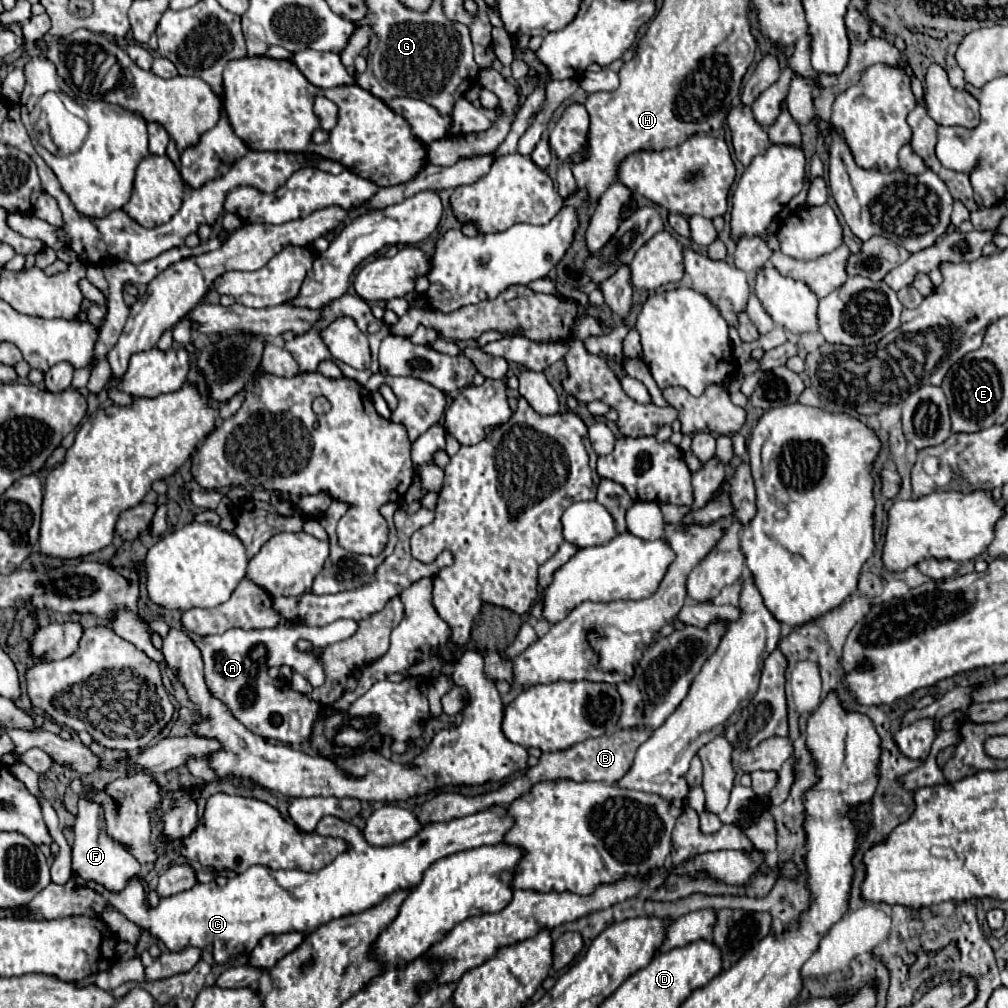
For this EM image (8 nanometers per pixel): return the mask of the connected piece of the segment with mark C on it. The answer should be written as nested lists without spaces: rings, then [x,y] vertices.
[[[494,806],[490,810],[484,812],[476,812],[472,816],[464,816],[464,818],[456,818],[456,820],[448,820],[448,822],[434,822],[434,824],[426,824],[418,834],[414,834],[412,838],[396,844],[396,846],[370,846],[362,832],[354,826],[348,824],[344,820],[338,820],[336,816],[324,816],[318,823],[315,832],[322,836],[332,836],[332,838],[342,838],[350,844],[350,848],[342,854],[338,854],[328,866],[324,866],[318,872],[302,872],[302,870],[270,870],[266,866],[250,866],[246,872],[238,874],[236,878],[224,878],[224,888],[212,880],[208,884],[194,884],[194,888],[180,892],[172,898],[162,898],[160,904],[156,908],[150,908],[144,900],[144,890],[142,890],[142,882],[140,878],[132,878],[128,882],[128,886],[120,892],[120,894],[110,894],[108,890],[104,890],[100,884],[96,882],[86,882],[80,878],[72,878],[68,884],[58,886],[58,884],[50,884],[48,888],[44,888],[30,904],[22,906],[28,910],[28,918],[38,918],[38,920],[56,920],[56,918],[68,918],[68,916],[88,916],[88,918],[96,918],[100,916],[102,908],[106,904],[112,904],[118,912],[122,912],[128,920],[132,920],[134,924],[138,924],[140,928],[150,930],[152,936],[156,936],[160,942],[164,942],[164,946],[170,952],[180,952],[184,948],[206,948],[213,946],[213,958],[217,963],[226,963],[234,954],[250,954],[252,948],[268,934],[286,934],[286,932],[302,932],[302,934],[310,934],[314,932],[314,928],[334,920],[334,918],[342,918],[348,914],[358,914],[366,908],[372,908],[374,904],[382,902],[388,894],[396,892],[396,890],[410,890],[414,886],[420,884],[422,874],[430,868],[430,864],[434,864],[440,858],[446,858],[450,854],[462,852],[462,850],[472,850],[472,848],[480,848],[480,846],[492,846],[492,844],[500,844],[506,830],[512,826],[510,816],[506,814],[506,808]]]

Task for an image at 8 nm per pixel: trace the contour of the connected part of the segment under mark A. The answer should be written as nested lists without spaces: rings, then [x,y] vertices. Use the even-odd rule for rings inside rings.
[[[336,620],[322,628],[308,628],[300,622],[280,622],[268,630],[242,630],[230,628],[220,636],[204,636],[194,644],[202,652],[204,676],[210,692],[220,698],[230,712],[254,734],[276,740],[284,744],[300,744],[310,738],[314,720],[318,718],[320,704],[304,694],[298,694],[284,680],[274,680],[266,672],[270,666],[290,666],[300,672],[312,686],[324,684],[324,668],[318,656],[322,648],[350,638],[358,630],[354,620]],[[298,640],[312,642],[310,652],[300,652],[296,648]]]

